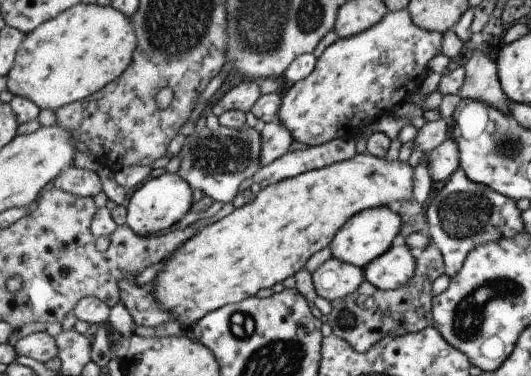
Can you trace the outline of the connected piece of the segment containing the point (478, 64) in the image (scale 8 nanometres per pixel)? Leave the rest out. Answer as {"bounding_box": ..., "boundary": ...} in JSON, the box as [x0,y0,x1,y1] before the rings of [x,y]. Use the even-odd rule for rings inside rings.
{"bounding_box":[456,50,511,116],"boundary":[[[474,50],[463,68],[463,84],[457,89],[456,95],[461,100],[466,98],[486,102],[503,114],[511,116],[507,108],[510,101],[500,89],[495,62]]]}

